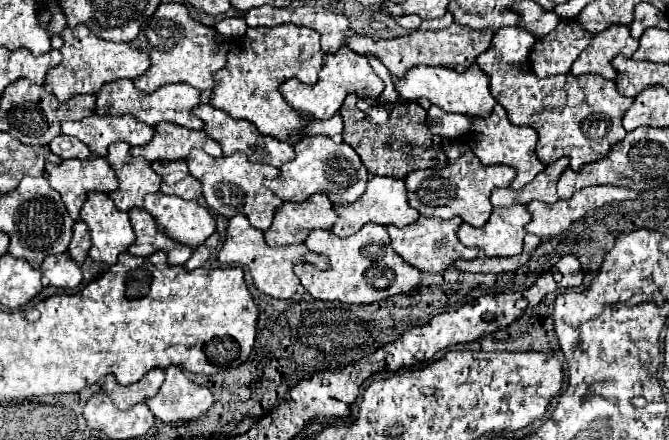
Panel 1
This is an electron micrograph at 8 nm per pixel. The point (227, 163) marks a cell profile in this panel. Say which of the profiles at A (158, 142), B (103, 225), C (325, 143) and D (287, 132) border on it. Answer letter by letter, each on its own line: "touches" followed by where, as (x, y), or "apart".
A: touches (204, 151)
B: apart
C: touches (271, 190)
D: apart

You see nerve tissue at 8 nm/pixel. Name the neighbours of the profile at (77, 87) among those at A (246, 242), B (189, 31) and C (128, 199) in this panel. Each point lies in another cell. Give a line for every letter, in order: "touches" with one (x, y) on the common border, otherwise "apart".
A: apart
B: touches (147, 54)
C: apart

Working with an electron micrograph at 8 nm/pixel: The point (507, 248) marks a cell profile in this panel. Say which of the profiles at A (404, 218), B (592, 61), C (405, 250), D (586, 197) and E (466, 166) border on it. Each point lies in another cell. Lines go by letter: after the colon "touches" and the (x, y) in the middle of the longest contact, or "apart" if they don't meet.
A: apart
B: apart
C: touches (463, 243)
D: touches (530, 218)
E: touches (480, 226)

